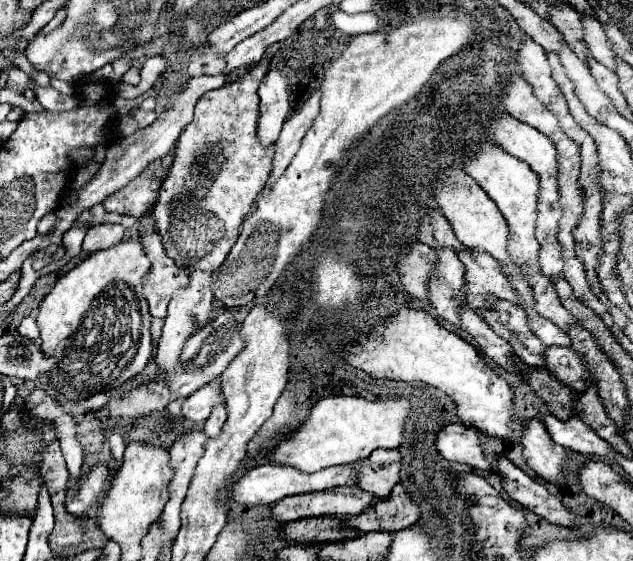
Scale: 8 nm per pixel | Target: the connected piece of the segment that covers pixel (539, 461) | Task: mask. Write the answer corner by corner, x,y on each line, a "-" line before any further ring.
536,419
528,421
520,441
524,445
524,457
528,465
548,483
562,485
566,479
564,465
566,465
568,449
552,441
544,423

